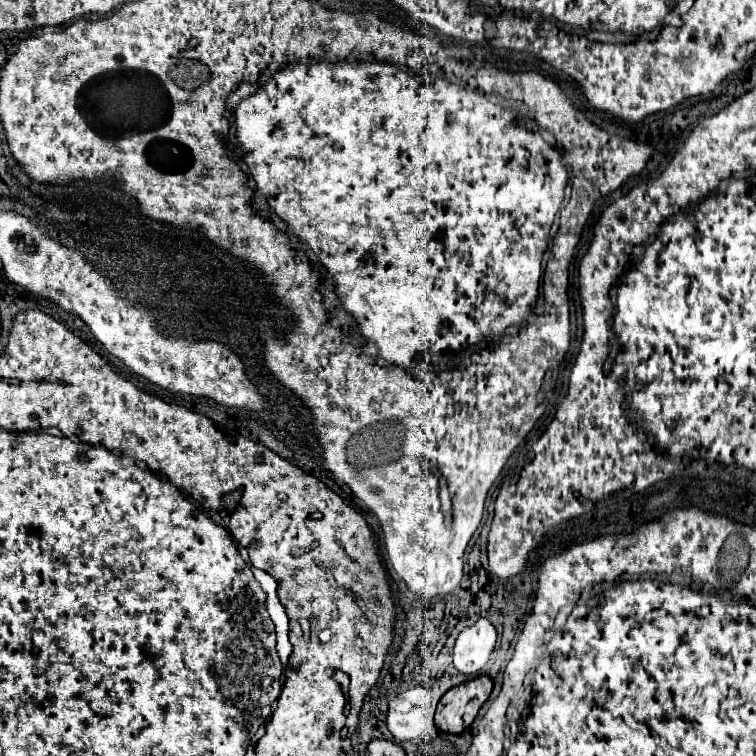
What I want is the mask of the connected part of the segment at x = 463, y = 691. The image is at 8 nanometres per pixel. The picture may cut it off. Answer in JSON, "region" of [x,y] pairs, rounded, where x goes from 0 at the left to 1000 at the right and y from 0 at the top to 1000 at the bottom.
{"region":[[[632,893],[630,898],[598,909],[579,930],[577,962],[590,970],[611,970],[624,959],[648,917],[651,898],[646,893]]]}

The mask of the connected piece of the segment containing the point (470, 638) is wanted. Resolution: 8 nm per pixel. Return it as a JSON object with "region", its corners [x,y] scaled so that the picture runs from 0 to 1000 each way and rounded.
{"region":[[[632,819],[624,829],[616,829],[608,835],[603,851],[601,851],[601,882],[614,890],[614,893],[627,893],[632,890],[648,872],[648,864],[656,851],[656,832],[646,819]]]}

